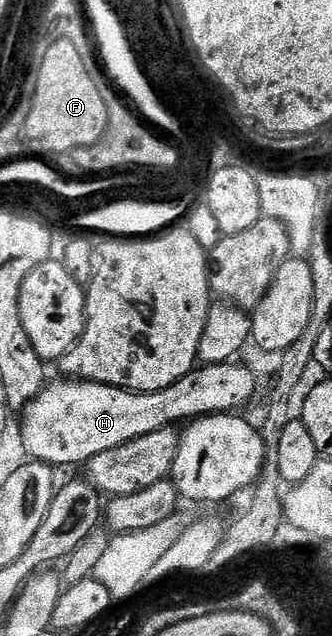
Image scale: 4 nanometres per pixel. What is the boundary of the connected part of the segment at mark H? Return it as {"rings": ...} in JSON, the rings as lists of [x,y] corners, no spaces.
{"rings":[[[240,363],[225,365],[204,365],[192,369],[189,375],[177,379],[169,387],[156,393],[131,393],[127,389],[118,389],[102,385],[96,381],[77,381],[59,379],[56,385],[44,384],[43,390],[22,410],[23,426],[19,433],[23,436],[23,445],[27,448],[27,457],[43,462],[44,465],[79,465],[91,461],[93,455],[109,451],[109,447],[121,447],[121,443],[149,435],[149,431],[161,431],[178,426],[178,421],[190,423],[200,417],[212,417],[215,413],[235,413],[242,405],[251,401],[255,393],[255,373]]]}

